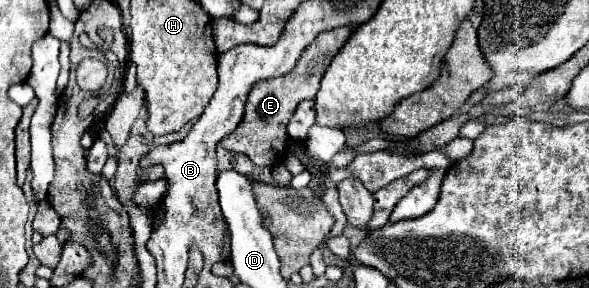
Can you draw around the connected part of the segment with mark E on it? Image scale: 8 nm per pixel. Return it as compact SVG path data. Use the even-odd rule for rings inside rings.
M338 27L334 31L324 31L316 37L316 41L306 47L302 59L284 77L278 79L264 79L262 83L254 85L254 91L250 91L250 97L246 101L244 119L242 123L234 129L232 135L224 137L220 143L224 149L232 153L242 153L252 159L254 165L260 167L272 167L278 163L278 159L284 155L286 147L286 123L296 111L296 105L304 99L314 99L318 89L320 89L320 79L330 65L332 57L338 53L338 49L344 45L344 41L350 37L352 29L350 27Z

